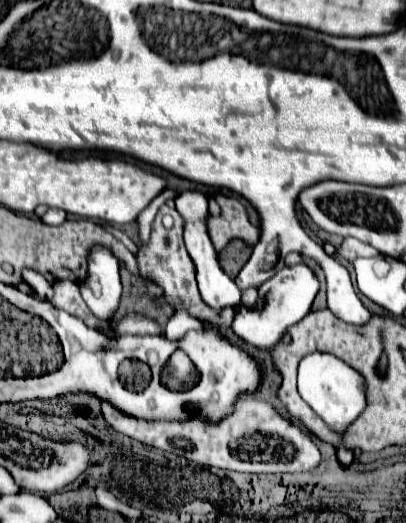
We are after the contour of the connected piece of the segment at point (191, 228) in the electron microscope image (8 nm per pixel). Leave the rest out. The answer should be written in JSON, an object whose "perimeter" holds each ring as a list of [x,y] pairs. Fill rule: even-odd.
{"perimeter":[[[183,192],[175,198],[175,206],[177,212],[181,214],[185,226],[183,226],[183,238],[185,238],[185,246],[187,252],[197,268],[197,282],[199,282],[199,290],[201,290],[201,298],[211,306],[211,308],[223,308],[223,306],[233,306],[241,302],[241,290],[235,286],[235,282],[223,272],[221,264],[219,264],[219,256],[217,250],[209,238],[209,230],[207,230],[207,218],[209,218],[209,208],[207,208],[207,196],[201,192]]]}

